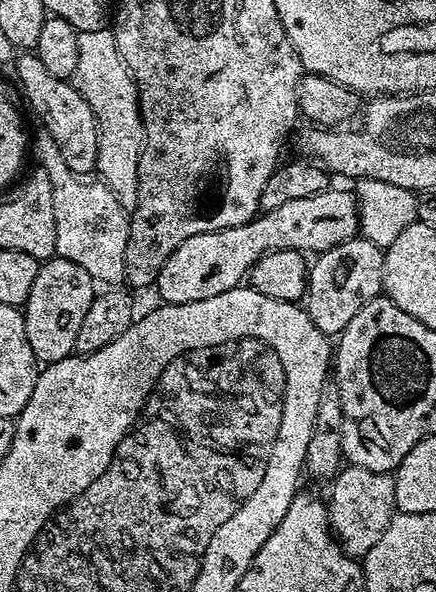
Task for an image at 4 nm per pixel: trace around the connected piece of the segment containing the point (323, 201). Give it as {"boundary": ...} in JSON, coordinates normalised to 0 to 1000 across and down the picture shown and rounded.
{"boundary":[[[759,314],[736,328],[681,334],[681,341],[654,341],[654,348],[615,351],[567,378],[516,389],[479,389],[470,395],[443,395],[443,402],[424,402],[424,409],[415,409],[415,416],[406,416],[406,422],[397,422],[388,436],[378,436],[351,486],[353,492],[365,492],[362,505],[378,514],[422,514],[461,510],[470,503],[498,503],[498,497],[516,497],[516,490],[550,485],[569,471],[576,451],[612,426],[681,422],[697,429],[729,429],[794,405],[812,405],[823,397],[823,345],[817,326]]]}

